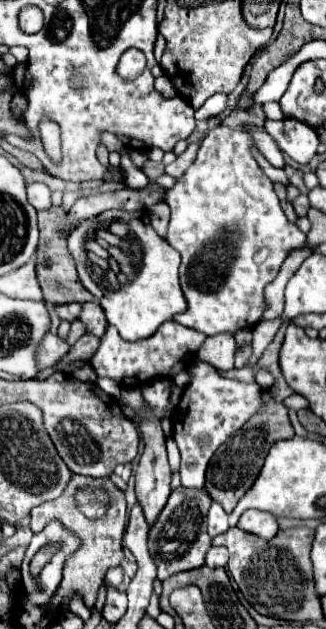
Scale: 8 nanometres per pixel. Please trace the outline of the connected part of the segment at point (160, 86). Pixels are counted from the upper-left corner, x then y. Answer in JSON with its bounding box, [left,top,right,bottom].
[156,77,178,97]

